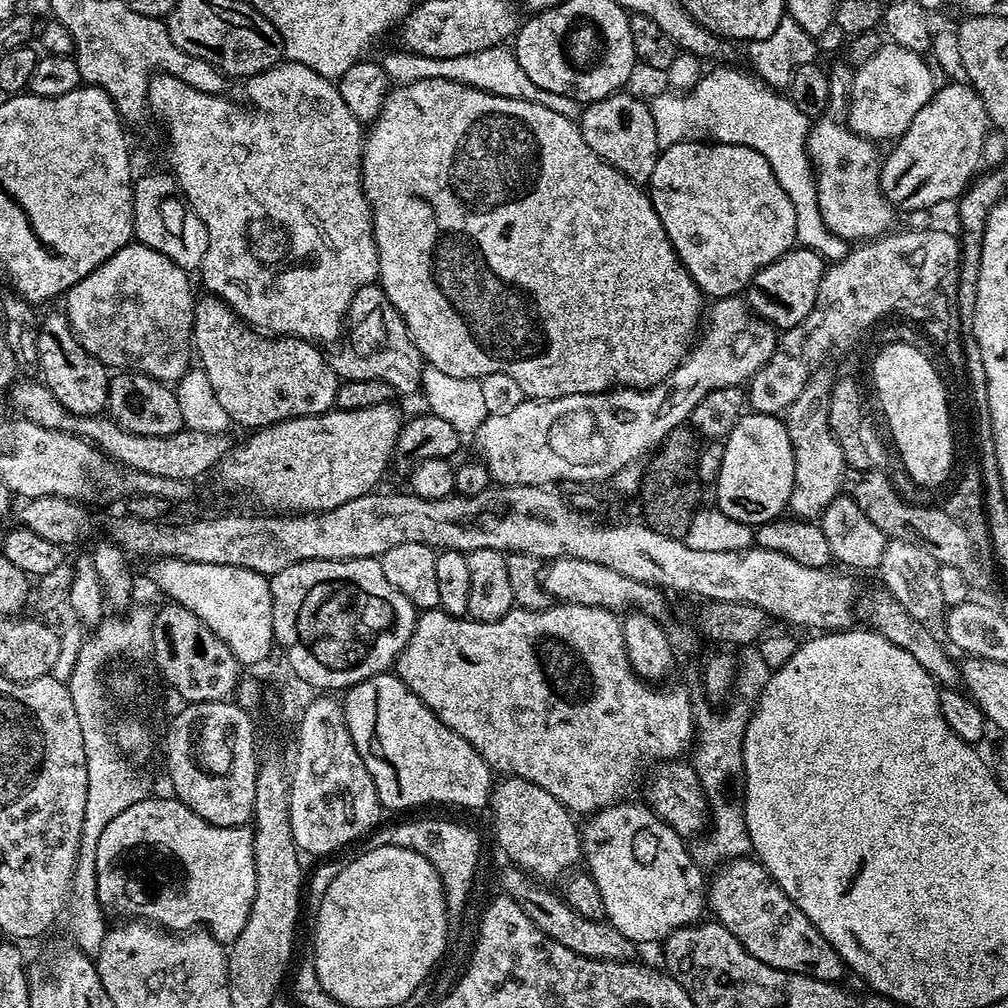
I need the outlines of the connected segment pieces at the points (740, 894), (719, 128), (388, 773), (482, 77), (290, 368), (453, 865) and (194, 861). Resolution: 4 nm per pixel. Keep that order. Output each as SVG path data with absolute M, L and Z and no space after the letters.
M743 858L729 860L727 863L721 863L713 876L710 876L710 883L706 888L706 904L713 912L715 923L722 925L754 958L766 962L783 972L797 972L803 976L809 976L815 980L827 980L829 982L843 981L846 965L844 959L830 946L830 942L815 926L798 910L798 906L787 896L776 884L763 864L755 858Z
M716 68L709 76L708 73L701 75L689 91L664 90L661 96L651 98L650 107L659 143L667 146L685 142L715 142L758 150L758 154L770 162L774 178L778 178L778 186L786 190L794 206L797 241L803 247L819 252L825 261L846 258L850 251L849 241L829 232L818 210L816 174L812 170L812 161L808 159L810 117L795 108L787 95L777 95L763 79L753 76L747 76L736 68Z
M391 671L358 682L342 696L344 725L354 738L354 746L370 770L381 805L388 808L416 808L419 804L457 804L460 808L480 808L489 803L494 787L493 769L454 730L450 730Z
M507 47L487 48L481 52L474 54L466 54L458 58L446 58L445 60L435 60L429 56L413 56L410 52L403 50L395 50L388 57L382 60L384 69L388 72L389 81L395 82L397 85L413 84L419 80L433 80L434 78L442 78L443 80L453 80L459 84L468 84L471 88L481 88L483 92L493 92L496 96L505 96L511 100L529 100L535 104L546 106L546 110L554 110L554 114L562 114L567 120L576 120L582 111L582 105L579 100L574 98L566 98L562 94L550 94L546 90L542 90L538 86L534 86L534 82L530 82L530 78L526 78L526 74L522 70L520 61L516 59L511 51L506 50Z
M210 294L205 297L201 301L199 299L193 307L194 350L199 354L199 365L206 372L210 386L231 423L244 426L247 430L255 430L294 417L318 416L335 405L340 379L325 353L322 354L313 341L297 336L266 335L241 322L239 316L223 300Z
M412 820L409 824L400 824L390 836L391 843L400 848L414 850L414 854L422 854L430 866L438 874L444 887L444 901L448 907L448 922L452 932L460 932L466 928L463 912L468 908L468 899L472 896L472 883L476 880L476 867L480 864L480 836L472 828L459 824L456 820Z
M143 798L123 810L108 828L120 828L120 820L164 820L164 828L172 828L172 856L184 864L188 872L188 892L176 896L176 900L188 900L188 904L208 904L207 931L221 944L231 945L242 934L256 893L256 870L252 828L219 828L208 824L181 800L150 800Z

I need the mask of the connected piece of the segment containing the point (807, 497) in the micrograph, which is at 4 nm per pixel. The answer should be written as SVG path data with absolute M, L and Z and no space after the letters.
M824 371L813 372L804 383L802 394L798 394L782 414L786 434L790 434L790 446L794 450L794 488L786 508L789 513L793 512L793 517L810 521L820 517L832 499L841 495L846 475L842 446L838 446L838 438L834 438L828 421L834 376Z

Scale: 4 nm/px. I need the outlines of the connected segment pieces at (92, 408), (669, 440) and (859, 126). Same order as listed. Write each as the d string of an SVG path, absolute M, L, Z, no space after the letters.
M63 311L52 312L38 324L39 375L58 402L75 415L99 416L108 406L109 369L78 342Z
M681 426L668 432L647 461L648 472L646 468L642 476L638 501L640 500L640 508L644 511L643 523L658 534L666 534L678 540L690 530L690 522L702 504L700 501L702 481L696 473L701 447L696 429L691 426Z
M889 43L883 46L865 65L852 73L852 90L848 101L848 127L867 140L895 142L914 122L914 114L930 102L934 91L932 72L925 57Z

